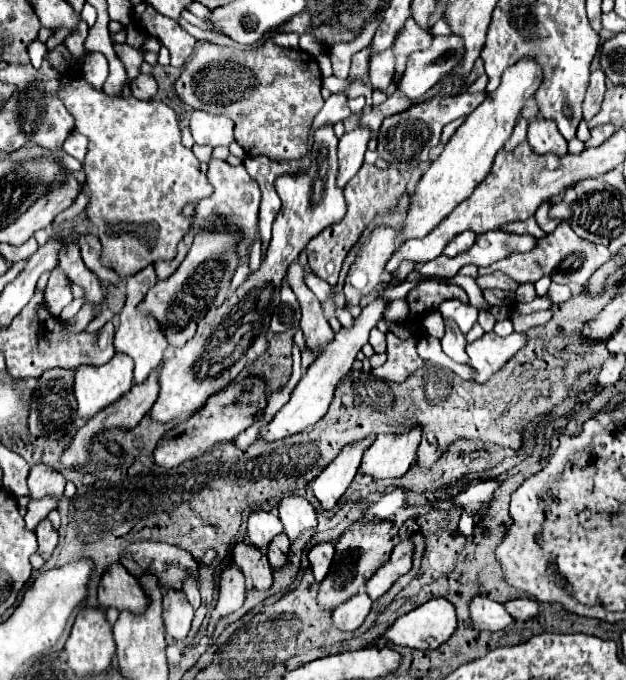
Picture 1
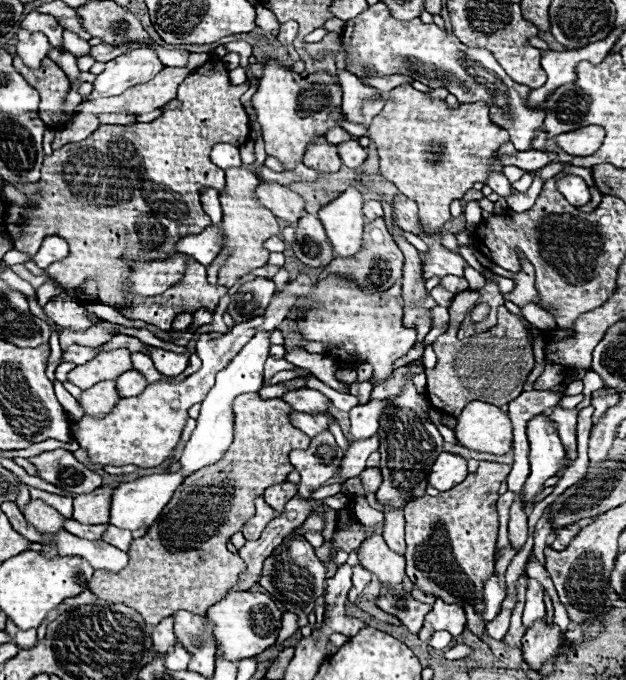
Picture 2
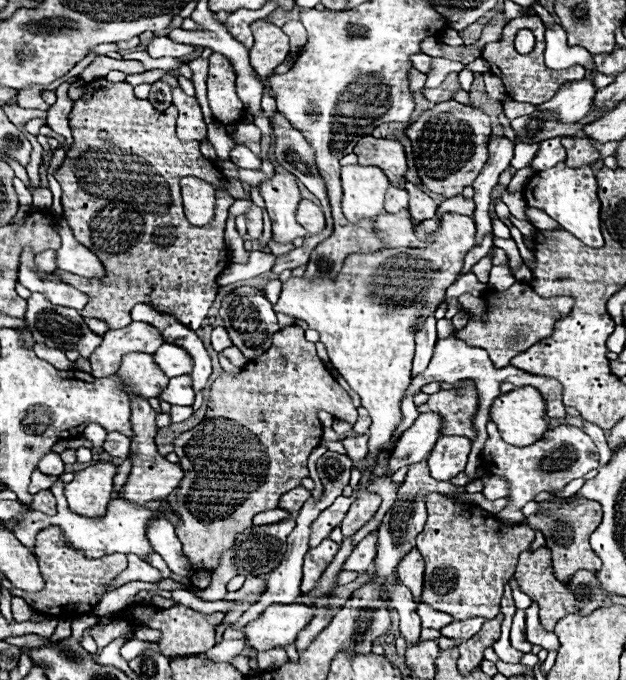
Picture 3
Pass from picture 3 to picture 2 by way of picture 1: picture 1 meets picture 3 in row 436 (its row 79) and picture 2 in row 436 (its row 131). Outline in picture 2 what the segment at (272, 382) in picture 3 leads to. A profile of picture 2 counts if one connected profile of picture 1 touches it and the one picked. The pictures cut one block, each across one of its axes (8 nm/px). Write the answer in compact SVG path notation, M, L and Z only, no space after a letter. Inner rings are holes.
M258 392L242 394L234 402L234 412L236 412L234 442L224 452L224 456L210 466L200 468L178 486L170 504L166 504L166 508L162 510L162 516L150 526L150 532L138 540L132 540L128 552L130 562L122 572L114 574L106 570L94 570L88 582L88 589L98 598L110 604L126 604L134 608L148 626L156 626L162 618L172 616L178 610L206 614L206 610L212 604L216 604L226 596L228 588L236 584L240 572L246 568L242 558L226 548L228 538L240 532L246 520L254 516L256 512L254 500L262 496L266 488L274 484L284 484L286 476L294 472L294 466L288 460L288 452L310 446L310 436L306 436L302 430L290 424L290 414L294 410L282 398L262 400Z

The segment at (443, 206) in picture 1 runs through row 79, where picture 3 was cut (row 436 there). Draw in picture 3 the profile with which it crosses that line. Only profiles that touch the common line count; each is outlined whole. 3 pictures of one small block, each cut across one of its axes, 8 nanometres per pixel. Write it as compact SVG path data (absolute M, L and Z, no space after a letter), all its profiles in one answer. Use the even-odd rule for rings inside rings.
M534 386L500 394L490 408L490 418L496 422L502 438L516 446L534 444L548 430L546 402Z

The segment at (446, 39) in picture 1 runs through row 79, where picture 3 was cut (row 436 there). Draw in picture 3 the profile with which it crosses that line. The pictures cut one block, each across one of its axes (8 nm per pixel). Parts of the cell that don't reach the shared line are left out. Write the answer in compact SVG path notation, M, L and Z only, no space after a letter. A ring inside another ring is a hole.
M420 412L416 422L396 442L388 462L390 472L386 476L392 476L402 466L426 460L436 440L442 436L442 426L444 426L444 418L440 414Z

